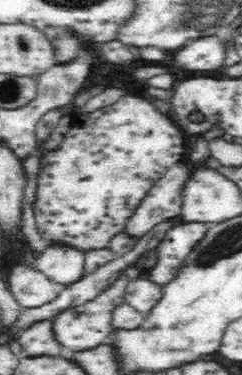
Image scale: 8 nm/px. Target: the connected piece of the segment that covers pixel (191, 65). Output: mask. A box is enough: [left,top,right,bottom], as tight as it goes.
[171,38,226,72]

